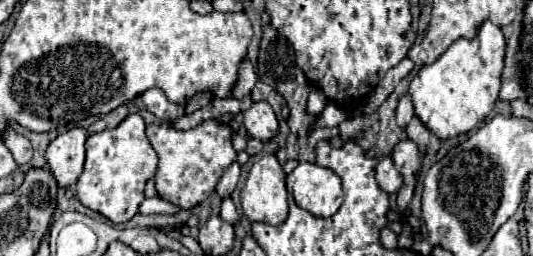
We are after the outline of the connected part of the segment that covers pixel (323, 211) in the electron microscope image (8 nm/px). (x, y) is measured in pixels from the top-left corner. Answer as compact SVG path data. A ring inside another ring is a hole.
M298 163L286 177L286 187L292 191L296 203L316 217L330 217L342 205L340 177L316 163Z

